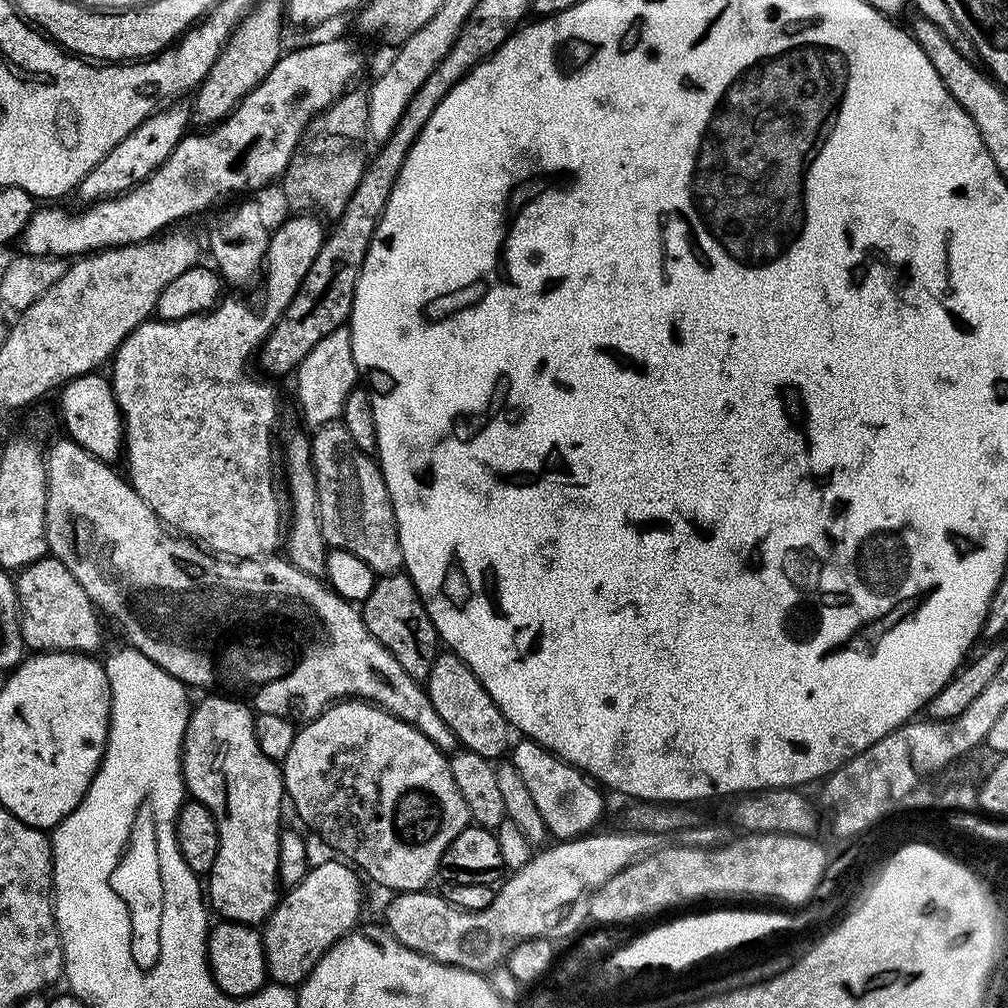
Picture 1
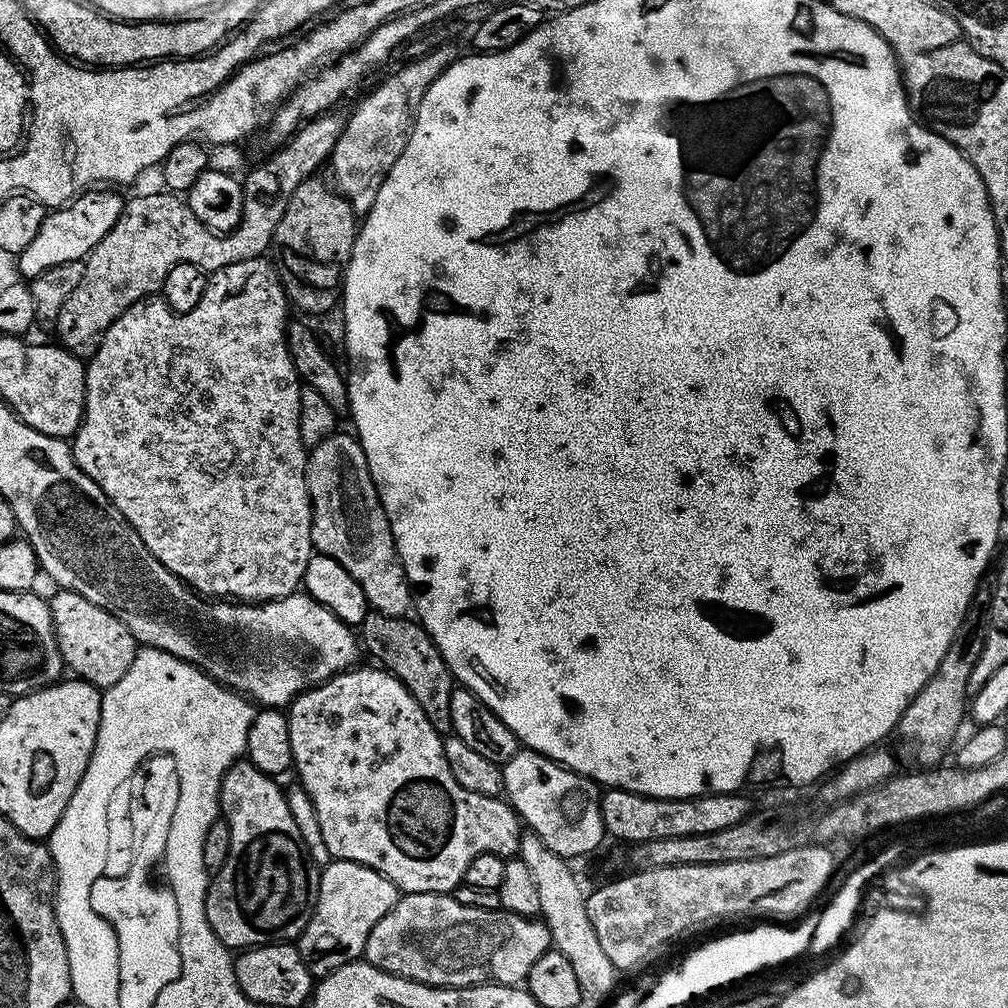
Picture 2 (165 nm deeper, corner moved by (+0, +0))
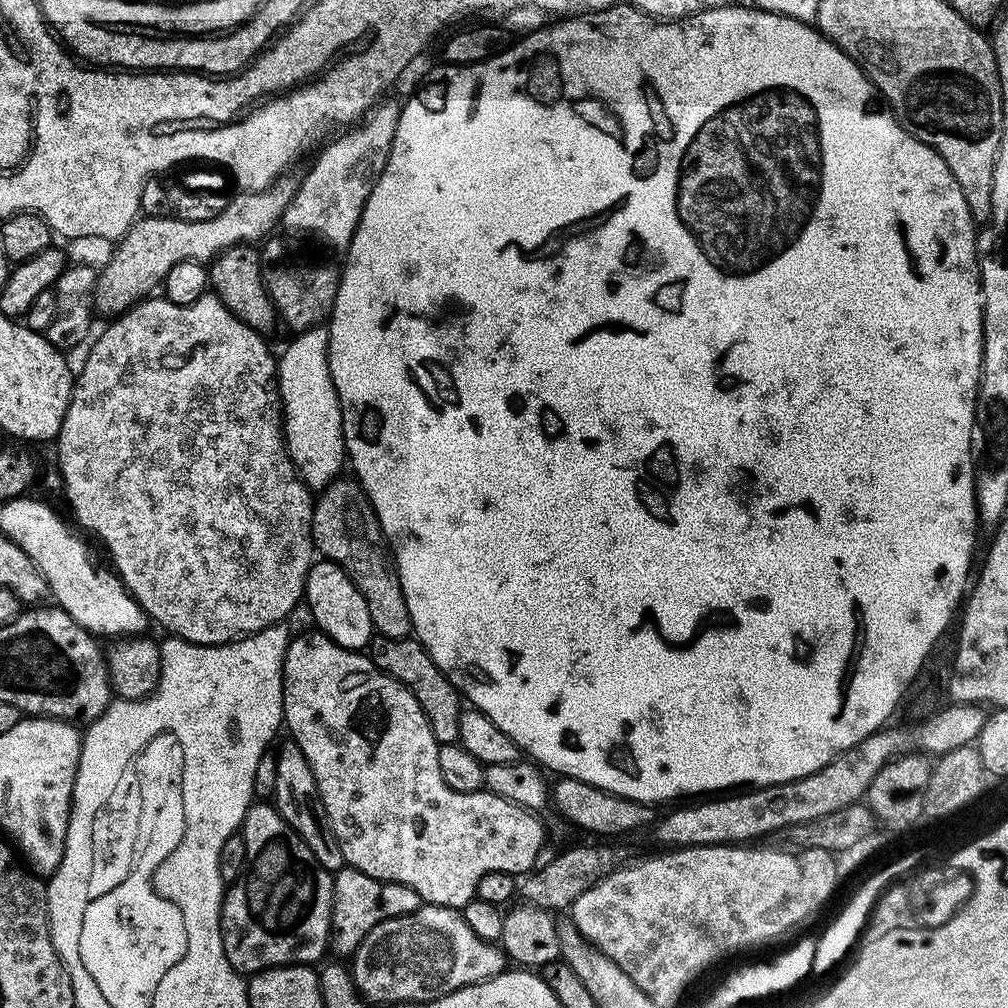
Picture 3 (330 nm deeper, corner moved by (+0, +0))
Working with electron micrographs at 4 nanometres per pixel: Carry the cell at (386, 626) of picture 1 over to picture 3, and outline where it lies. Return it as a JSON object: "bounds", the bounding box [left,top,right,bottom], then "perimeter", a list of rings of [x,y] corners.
{"bounds":[366,634,462,744],"perimeter":[[[376,634],[373,635],[366,654],[372,659],[372,665],[375,668],[379,668],[387,676],[394,678],[402,686],[406,686],[406,690],[410,690],[410,694],[418,698],[418,706],[422,706],[422,714],[426,714],[437,744],[455,744],[459,741],[458,722],[462,711],[462,697],[455,686],[448,681],[448,677],[442,674],[434,658],[430,658],[430,654],[421,646],[419,640],[386,638]]]}

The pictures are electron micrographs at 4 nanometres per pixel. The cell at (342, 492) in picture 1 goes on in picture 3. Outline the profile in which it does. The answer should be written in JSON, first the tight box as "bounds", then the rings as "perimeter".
{"bounds":[312,478,413,638],"perimeter":[[[337,478],[325,488],[319,489],[312,506],[312,542],[315,551],[323,559],[333,560],[348,575],[350,582],[358,586],[366,607],[370,610],[370,622],[379,635],[386,638],[408,638],[413,635],[410,610],[406,610],[406,598],[402,594],[400,577],[390,559],[384,531],[372,509],[368,495],[355,479]]]}

